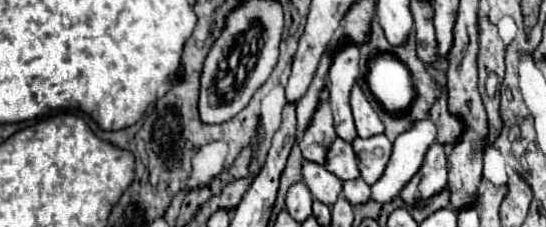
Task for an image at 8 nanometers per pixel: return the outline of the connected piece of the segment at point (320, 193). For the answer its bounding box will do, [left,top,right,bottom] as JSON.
[303,162,343,206]

